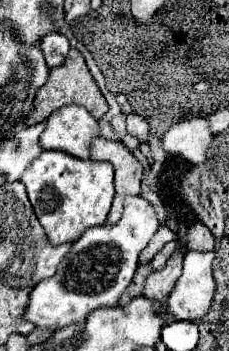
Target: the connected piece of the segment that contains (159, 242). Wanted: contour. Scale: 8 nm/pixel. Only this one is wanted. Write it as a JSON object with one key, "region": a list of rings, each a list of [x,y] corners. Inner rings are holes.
{"region":[[[162,225],[160,229],[158,229],[158,233],[152,237],[152,243],[142,251],[142,257],[140,257],[140,263],[150,263],[152,261],[152,257],[168,243],[168,241],[172,241],[174,239],[174,233],[166,227],[166,225]]]}

